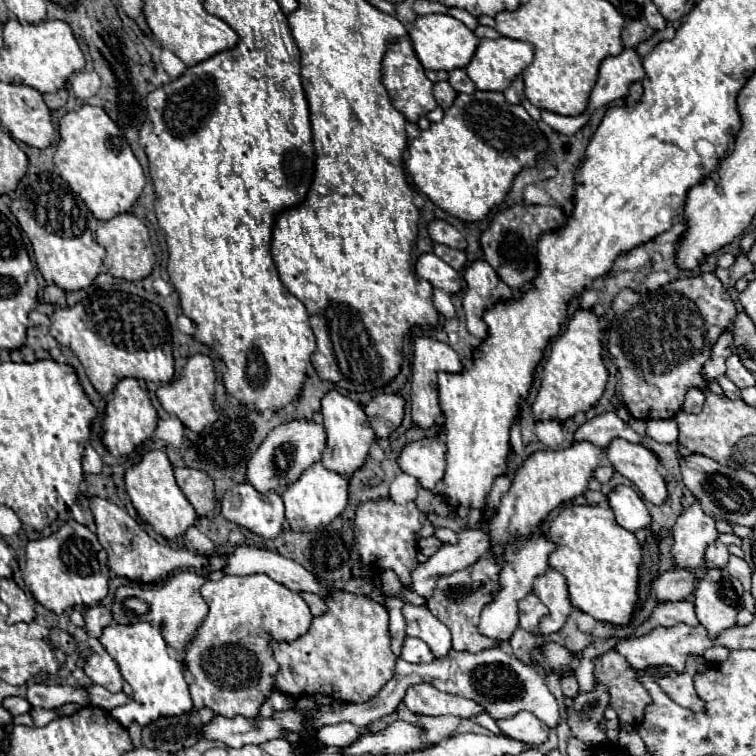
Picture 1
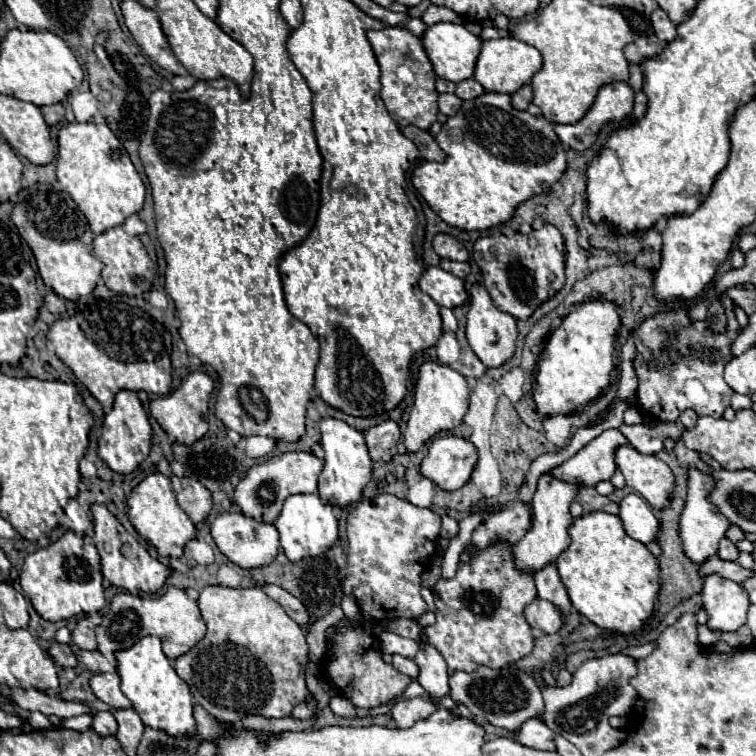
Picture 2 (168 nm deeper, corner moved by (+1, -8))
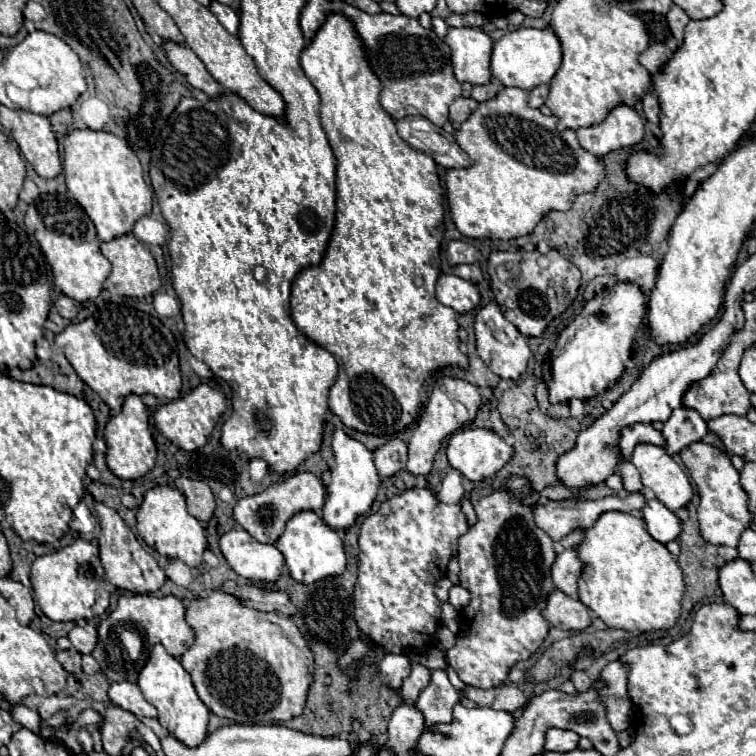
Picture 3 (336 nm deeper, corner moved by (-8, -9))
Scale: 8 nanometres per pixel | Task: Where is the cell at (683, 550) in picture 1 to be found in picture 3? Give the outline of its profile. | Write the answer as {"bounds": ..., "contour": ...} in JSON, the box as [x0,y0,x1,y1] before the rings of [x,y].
{"bounds":[681,442,751,546],"contour":[[[695,442],[681,450],[681,460],[699,490],[701,504],[697,508],[697,514],[701,536],[715,546],[737,546],[741,532],[751,524],[751,512],[747,508],[749,496],[739,482],[739,472],[733,468],[729,454],[713,444]]]}

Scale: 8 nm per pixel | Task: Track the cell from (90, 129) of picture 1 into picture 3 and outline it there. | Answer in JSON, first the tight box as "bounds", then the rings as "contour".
{"bounds":[63,130,153,240],"contour":[[[71,130],[63,144],[63,170],[67,188],[97,228],[99,240],[131,234],[133,224],[151,212],[153,192],[143,180],[143,170],[135,152],[109,132]]]}

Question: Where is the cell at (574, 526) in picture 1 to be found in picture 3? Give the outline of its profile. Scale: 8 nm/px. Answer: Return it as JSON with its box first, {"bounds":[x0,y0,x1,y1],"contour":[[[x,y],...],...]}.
{"bounds":[579,512,685,632],"contour":[[[603,512],[593,528],[585,532],[585,540],[579,544],[579,558],[585,568],[579,580],[579,600],[591,608],[609,628],[621,628],[627,632],[669,630],[675,626],[681,614],[681,598],[685,592],[683,572],[677,558],[657,542],[643,524],[643,518],[635,518],[625,512]]]}

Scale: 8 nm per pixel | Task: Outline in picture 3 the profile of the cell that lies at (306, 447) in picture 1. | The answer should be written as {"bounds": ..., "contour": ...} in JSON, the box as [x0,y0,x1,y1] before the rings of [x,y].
{"bounds":[233,472,325,544],"contour":[[[295,472],[291,476],[285,476],[281,482],[269,486],[267,490],[239,500],[233,510],[233,520],[261,544],[275,544],[283,534],[285,524],[291,516],[303,510],[319,512],[323,508],[323,502],[325,502],[325,488],[321,480],[311,472]]]}

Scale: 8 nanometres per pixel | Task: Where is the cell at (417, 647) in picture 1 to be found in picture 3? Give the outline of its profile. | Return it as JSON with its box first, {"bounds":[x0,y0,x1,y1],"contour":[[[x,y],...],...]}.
{"bounds":[379,654,411,692],"contour":[[[385,654],[379,660],[379,674],[389,690],[395,692],[395,688],[409,676],[411,672],[411,662],[405,654]]]}

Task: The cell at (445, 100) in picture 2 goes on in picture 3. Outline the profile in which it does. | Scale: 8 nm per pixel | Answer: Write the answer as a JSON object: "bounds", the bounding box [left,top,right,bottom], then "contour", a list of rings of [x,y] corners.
{"bounds":[449,96,479,122],"contour":[[[463,96],[455,98],[453,104],[451,104],[451,108],[449,108],[449,116],[451,116],[453,122],[465,122],[473,114],[473,110],[477,106],[479,104],[473,98],[463,98]]]}

